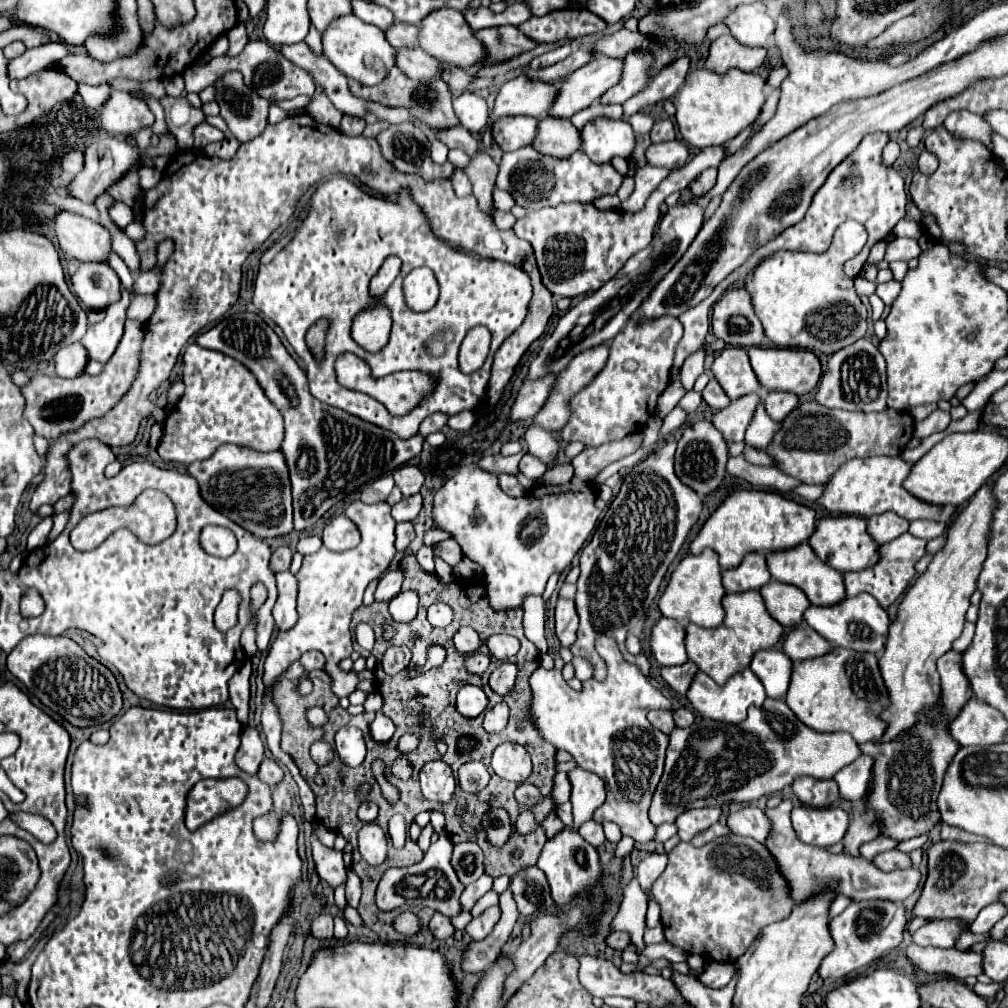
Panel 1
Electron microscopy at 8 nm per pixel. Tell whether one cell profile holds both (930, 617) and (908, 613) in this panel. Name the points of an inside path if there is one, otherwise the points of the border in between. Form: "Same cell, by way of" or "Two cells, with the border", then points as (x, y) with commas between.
Same cell, by way of (932, 615)

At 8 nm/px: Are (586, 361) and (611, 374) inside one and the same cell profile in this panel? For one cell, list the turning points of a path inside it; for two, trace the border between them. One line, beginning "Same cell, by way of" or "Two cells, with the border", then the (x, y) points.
Two cells, with the border (558, 436), (562, 427), (569, 423), (571, 417), (570, 403), (573, 396), (576, 396), (585, 388), (605, 367), (609, 357), (608, 344)

